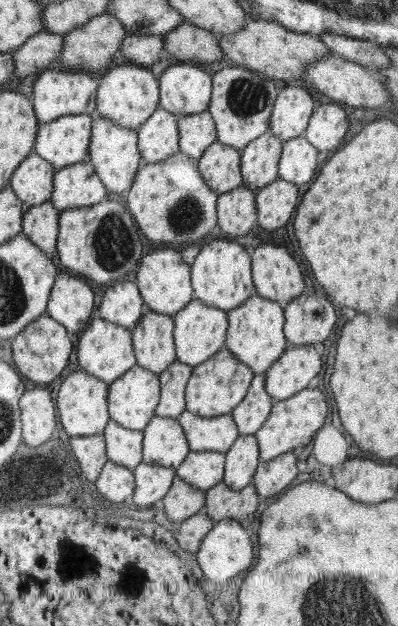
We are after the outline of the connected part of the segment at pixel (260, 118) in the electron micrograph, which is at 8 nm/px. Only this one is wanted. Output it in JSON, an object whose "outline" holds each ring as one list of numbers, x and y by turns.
{"outline":[[241,66,227,67,214,72,215,89,208,112,218,129,217,142,236,150,244,150,251,142,269,130,273,105,280,89,274,80]]}

